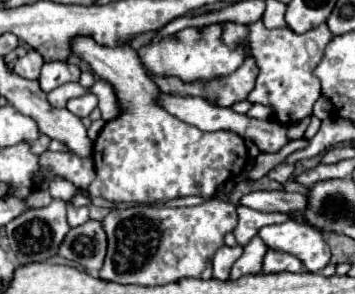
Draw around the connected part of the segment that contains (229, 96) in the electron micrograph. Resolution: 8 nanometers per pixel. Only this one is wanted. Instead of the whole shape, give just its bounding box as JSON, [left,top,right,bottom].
[156,61,258,107]

